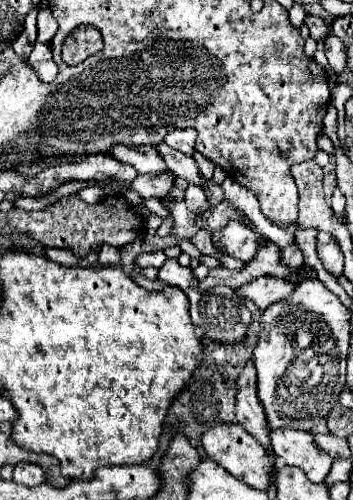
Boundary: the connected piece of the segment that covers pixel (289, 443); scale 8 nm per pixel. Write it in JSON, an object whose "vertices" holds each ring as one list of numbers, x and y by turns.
{"vertices":[[273,429,271,447,285,465,301,467,313,483,323,483,333,463,333,457,329,457,313,441,313,433,307,433,307,431]]}

